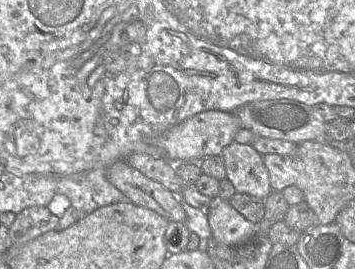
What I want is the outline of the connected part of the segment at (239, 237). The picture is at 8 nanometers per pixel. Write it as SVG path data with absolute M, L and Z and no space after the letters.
M219 201L208 212L212 236L227 246L238 246L253 241L258 235L258 225L245 219L228 201Z

